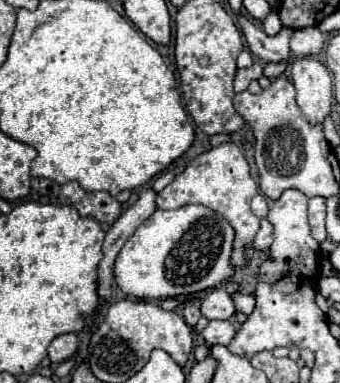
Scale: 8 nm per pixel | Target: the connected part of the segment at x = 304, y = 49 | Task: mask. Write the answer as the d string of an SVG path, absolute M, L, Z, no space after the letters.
M315 26L311 28L301 28L301 30L295 30L293 32L293 38L291 38L291 52L297 56L297 58L303 58L303 56L317 56L323 48L323 32Z

